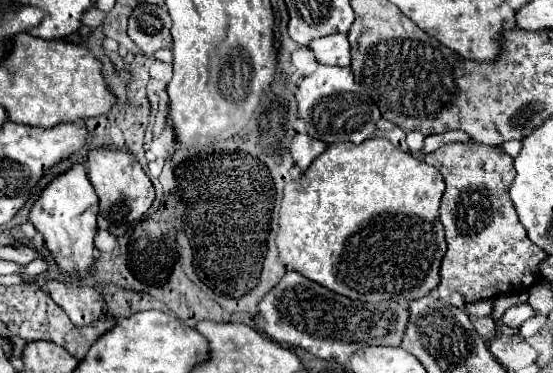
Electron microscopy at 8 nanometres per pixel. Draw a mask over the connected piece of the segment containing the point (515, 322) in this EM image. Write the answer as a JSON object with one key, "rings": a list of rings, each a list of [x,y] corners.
{"rings":[[[520,303],[520,305],[514,305],[514,307],[506,309],[504,315],[502,315],[502,321],[504,321],[504,325],[518,329],[526,319],[530,319],[534,315],[536,315],[536,311],[532,309],[530,303]]]}

